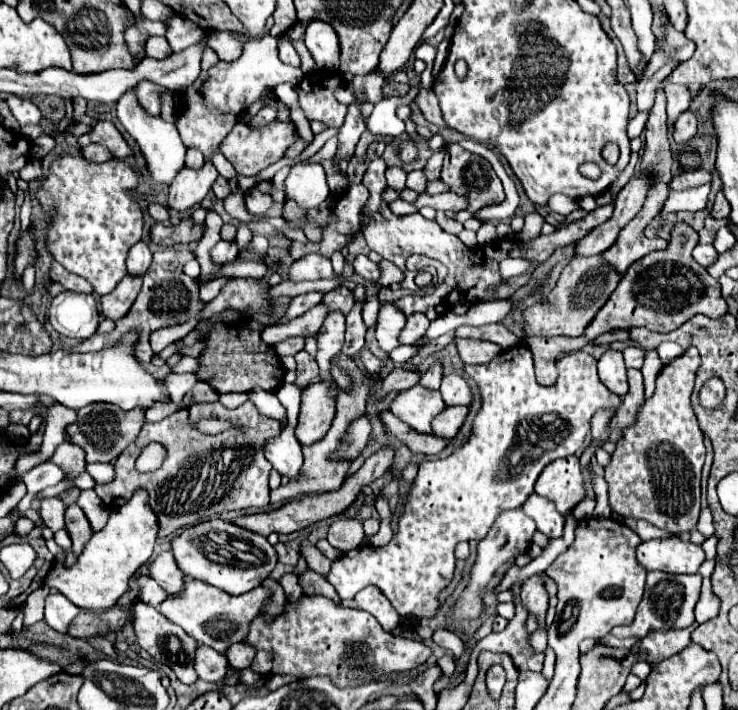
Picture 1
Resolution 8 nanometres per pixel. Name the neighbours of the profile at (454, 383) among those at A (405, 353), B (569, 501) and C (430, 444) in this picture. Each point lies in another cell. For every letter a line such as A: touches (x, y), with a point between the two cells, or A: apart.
A: apart
B: apart
C: apart

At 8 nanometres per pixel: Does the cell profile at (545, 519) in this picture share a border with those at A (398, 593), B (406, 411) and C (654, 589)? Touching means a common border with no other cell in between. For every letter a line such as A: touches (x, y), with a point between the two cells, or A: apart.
A: touches (527, 499)
B: apart
C: apart

